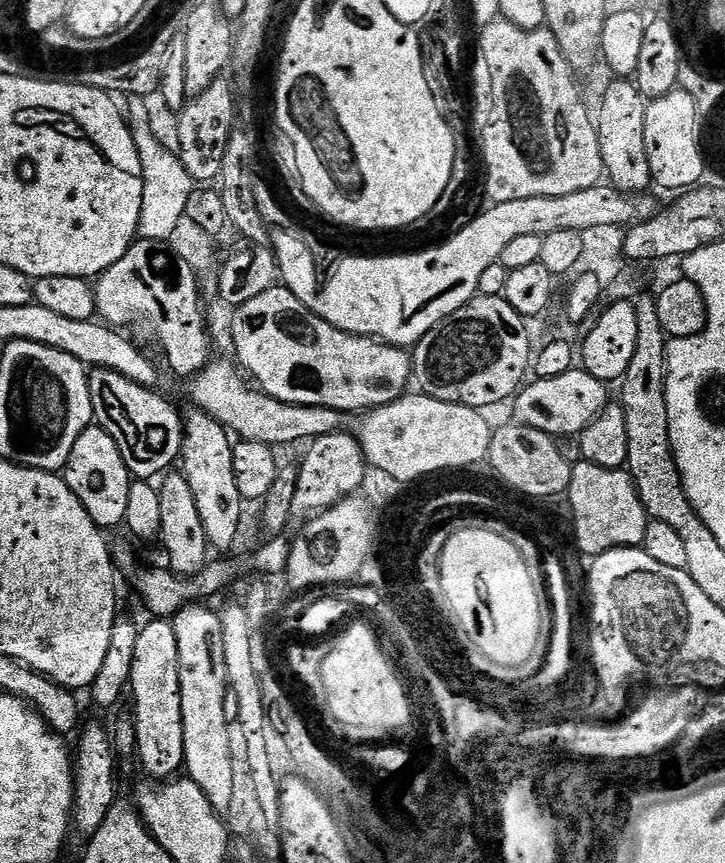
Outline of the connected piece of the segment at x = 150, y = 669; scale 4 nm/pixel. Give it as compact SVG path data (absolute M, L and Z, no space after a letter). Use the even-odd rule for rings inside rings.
M152 618L149 619L148 625L143 625L138 634L138 643L134 646L134 662L132 663L132 683L130 685L130 700L136 703L136 712L134 711L134 719L136 721L136 746L135 755L140 755L140 764L153 777L156 782L168 782L177 775L176 771L184 768L184 723L182 722L182 690L180 689L180 663L178 662L178 634L174 634L174 626L172 620L168 618Z

